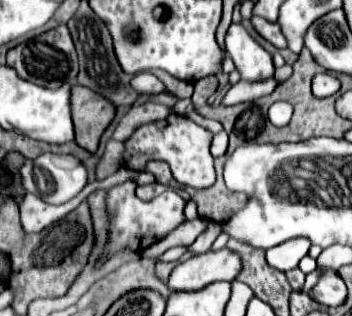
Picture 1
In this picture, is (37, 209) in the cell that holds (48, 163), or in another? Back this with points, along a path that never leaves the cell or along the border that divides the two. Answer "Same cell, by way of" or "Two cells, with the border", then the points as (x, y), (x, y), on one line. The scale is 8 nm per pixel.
Two cells, with the border (26, 193), (36, 194), (39, 198), (41, 198), (41, 200), (48, 202), (50, 205), (58, 206), (72, 201), (72, 199), (76, 198), (85, 188)

